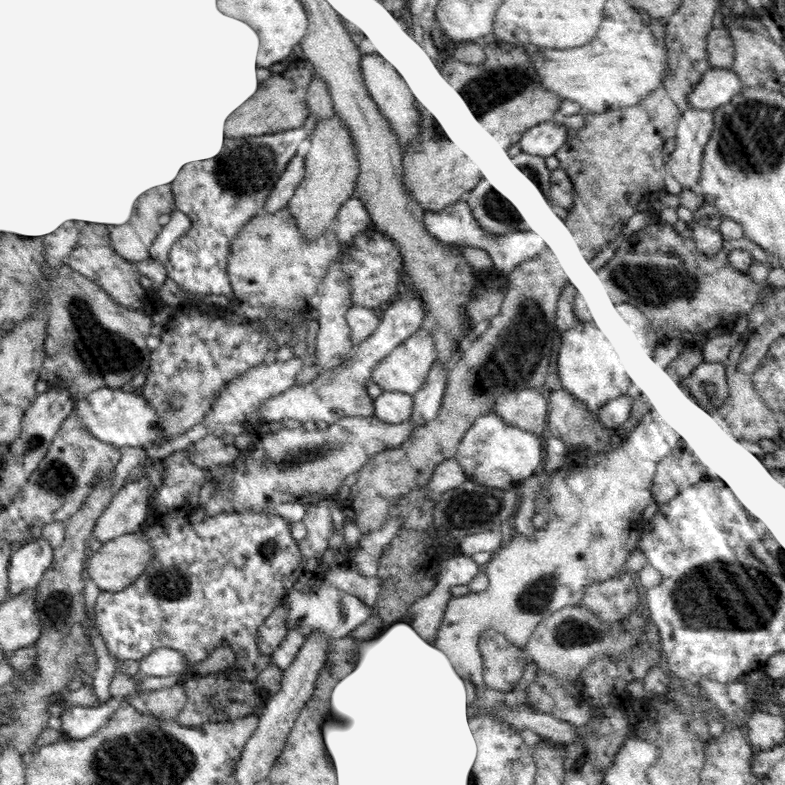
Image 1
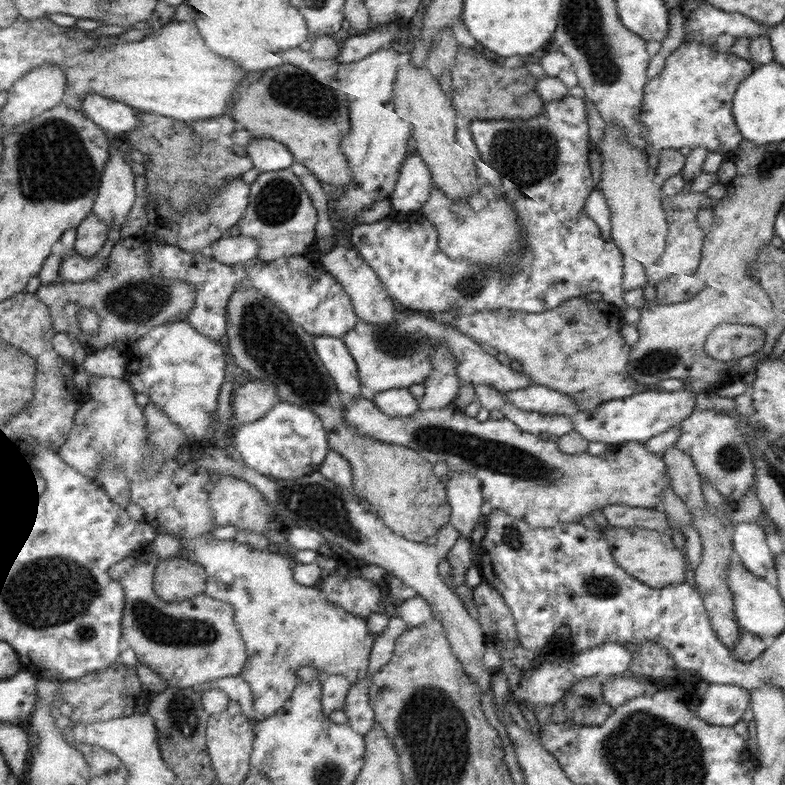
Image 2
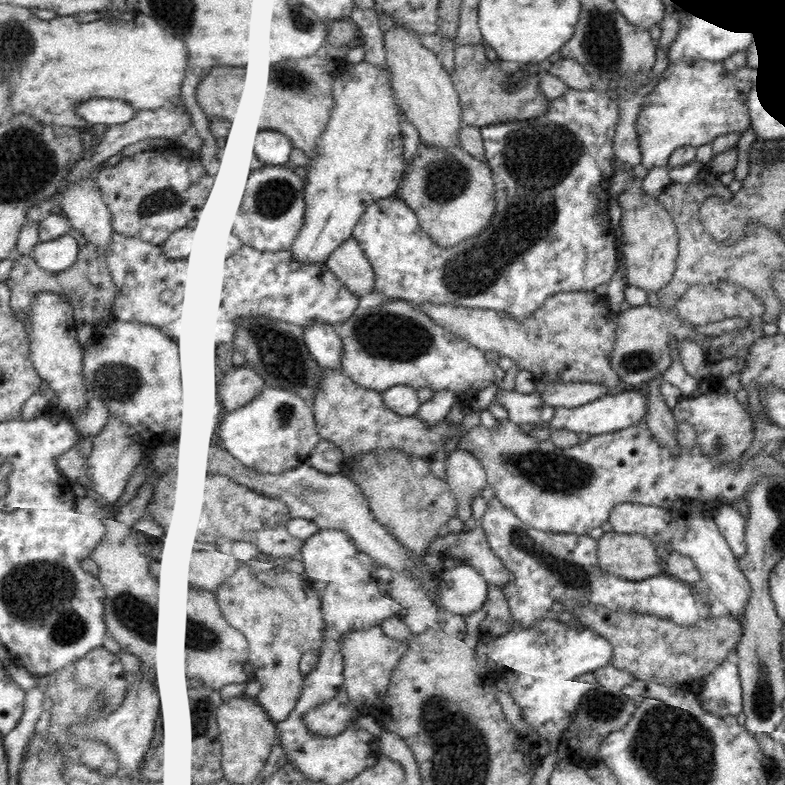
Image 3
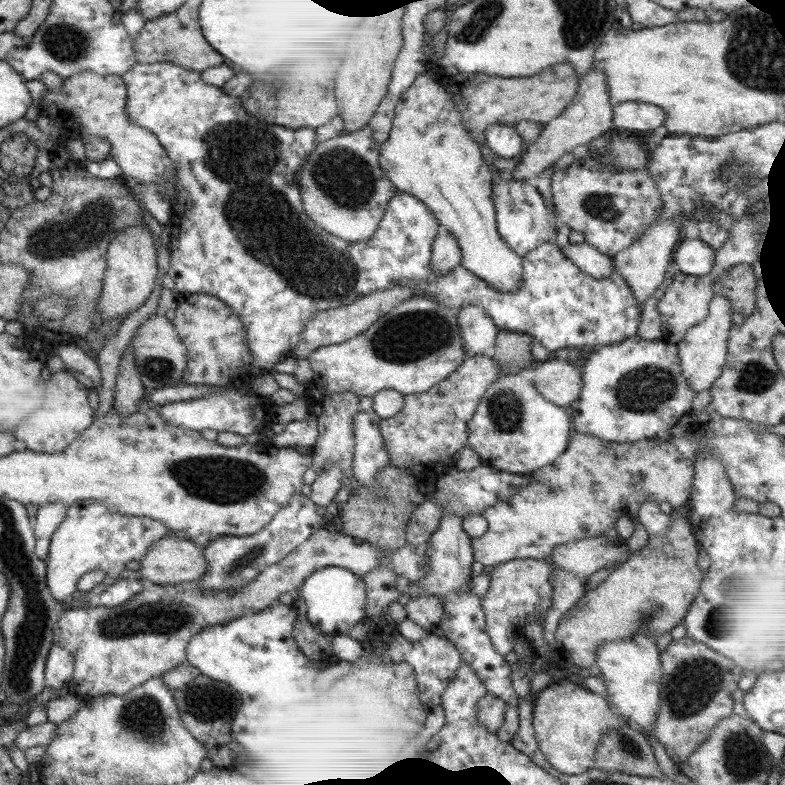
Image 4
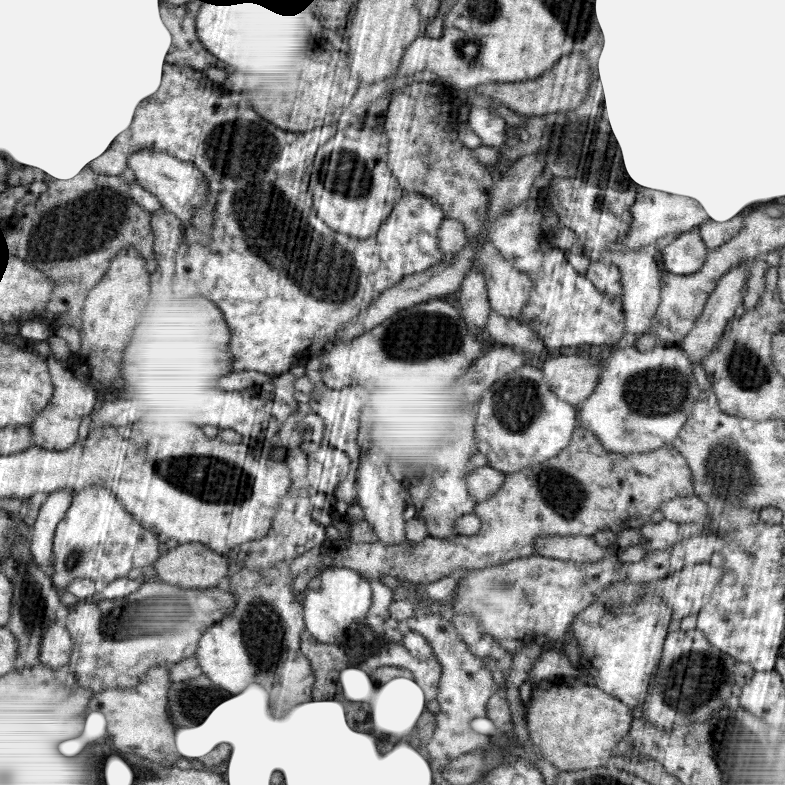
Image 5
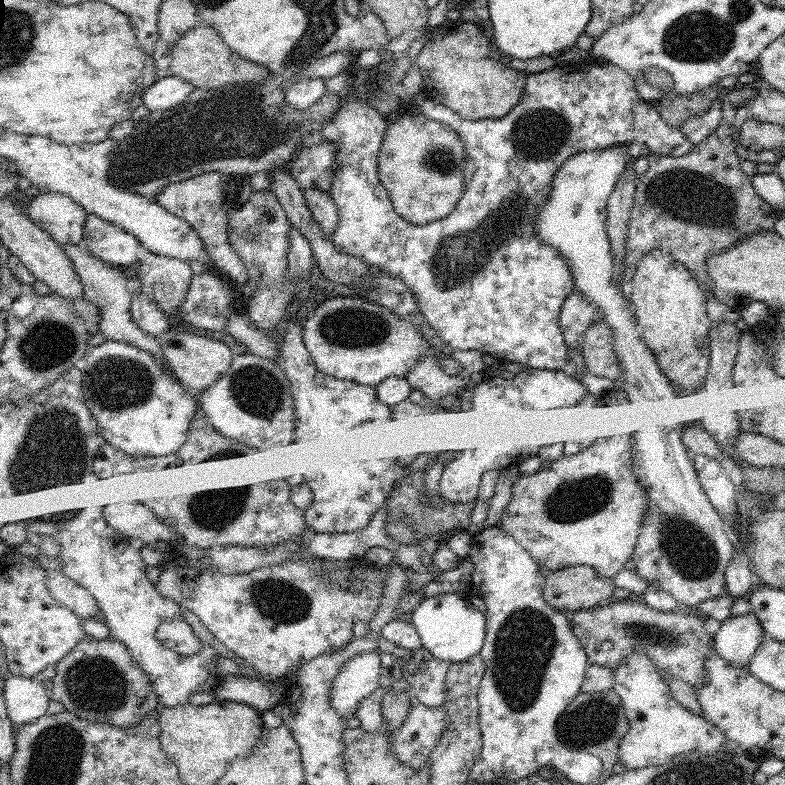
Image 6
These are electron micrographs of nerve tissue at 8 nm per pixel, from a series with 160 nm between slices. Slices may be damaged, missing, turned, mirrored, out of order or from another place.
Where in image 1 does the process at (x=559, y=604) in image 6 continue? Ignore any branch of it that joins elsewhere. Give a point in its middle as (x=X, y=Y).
(x=117, y=565)

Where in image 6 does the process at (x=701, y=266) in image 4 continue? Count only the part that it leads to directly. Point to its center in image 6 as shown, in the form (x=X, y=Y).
(x=107, y=242)

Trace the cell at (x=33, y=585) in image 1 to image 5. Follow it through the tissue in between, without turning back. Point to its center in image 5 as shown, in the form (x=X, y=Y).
(x=48, y=519)

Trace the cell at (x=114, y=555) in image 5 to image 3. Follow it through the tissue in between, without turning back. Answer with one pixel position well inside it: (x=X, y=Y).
(x=691, y=534)

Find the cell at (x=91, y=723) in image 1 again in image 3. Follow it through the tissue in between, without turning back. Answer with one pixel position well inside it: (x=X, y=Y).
(x=721, y=694)

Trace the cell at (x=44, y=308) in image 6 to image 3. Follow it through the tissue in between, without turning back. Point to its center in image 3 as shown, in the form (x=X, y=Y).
(x=0, y=394)

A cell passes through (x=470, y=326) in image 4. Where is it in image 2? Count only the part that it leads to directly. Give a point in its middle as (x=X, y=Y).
(x=333, y=353)

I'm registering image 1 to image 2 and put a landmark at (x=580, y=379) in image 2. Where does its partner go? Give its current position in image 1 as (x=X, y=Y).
(x=203, y=383)

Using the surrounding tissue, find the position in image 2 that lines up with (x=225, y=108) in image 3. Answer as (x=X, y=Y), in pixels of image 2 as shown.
(x=256, y=118)

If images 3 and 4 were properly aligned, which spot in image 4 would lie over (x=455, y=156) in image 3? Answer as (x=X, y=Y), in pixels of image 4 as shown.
(x=331, y=158)

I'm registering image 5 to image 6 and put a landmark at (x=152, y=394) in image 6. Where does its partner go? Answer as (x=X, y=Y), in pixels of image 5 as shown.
(x=630, y=406)

